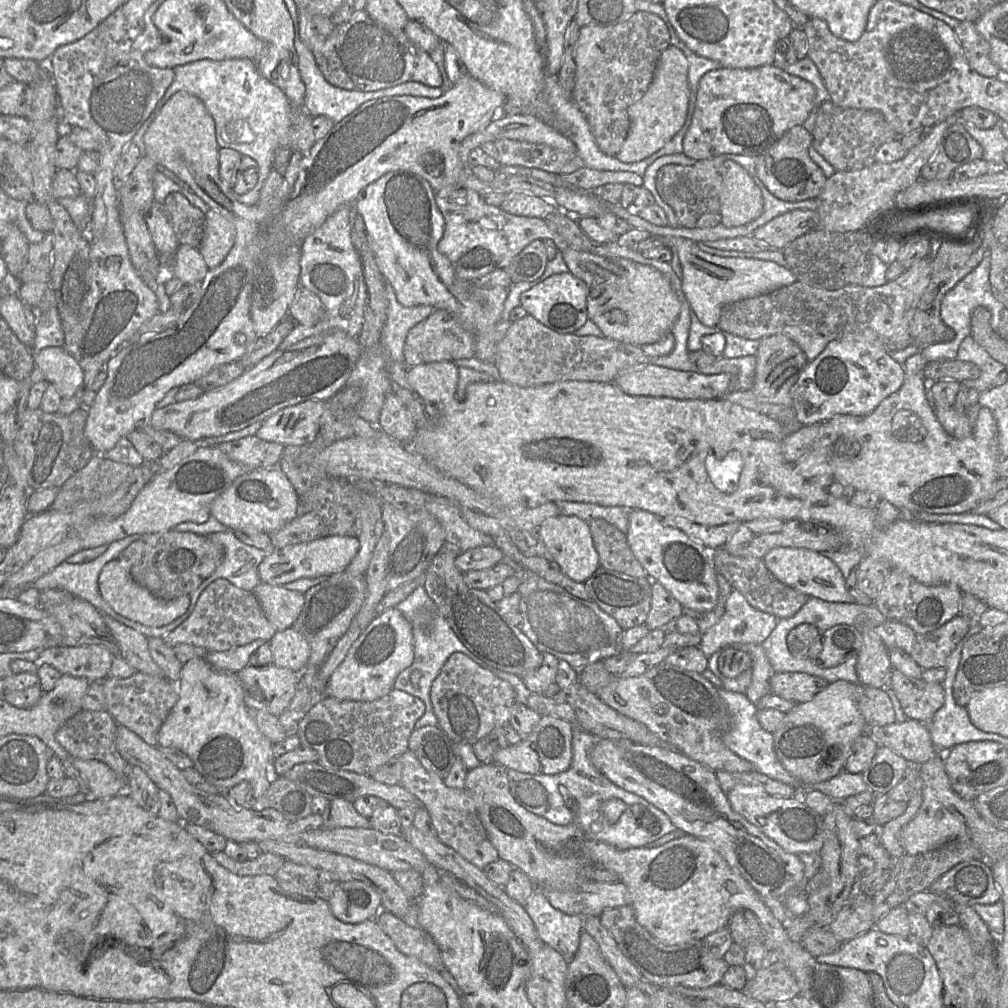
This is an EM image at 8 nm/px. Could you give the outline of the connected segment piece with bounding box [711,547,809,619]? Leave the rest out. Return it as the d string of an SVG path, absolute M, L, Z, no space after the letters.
M723 547L711 551L711 555L718 573L722 574L735 590L741 592L751 606L772 614L778 619L795 615L809 598L804 593L777 580L770 573L763 559L735 556Z

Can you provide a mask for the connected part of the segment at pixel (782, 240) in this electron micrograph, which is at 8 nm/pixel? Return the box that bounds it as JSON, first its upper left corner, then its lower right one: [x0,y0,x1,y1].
[752,210,818,250]

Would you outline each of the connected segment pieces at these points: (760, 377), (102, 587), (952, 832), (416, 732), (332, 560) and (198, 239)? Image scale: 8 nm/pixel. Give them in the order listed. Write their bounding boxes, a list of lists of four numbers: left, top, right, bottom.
[[752,334,809,407],[98,559,190,627],[900,785,961,854],[408,725,455,780],[258,536,359,586],[164,192,205,248]]

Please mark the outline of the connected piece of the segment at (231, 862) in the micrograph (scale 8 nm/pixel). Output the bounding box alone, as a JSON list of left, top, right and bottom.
[211,851,286,876]

